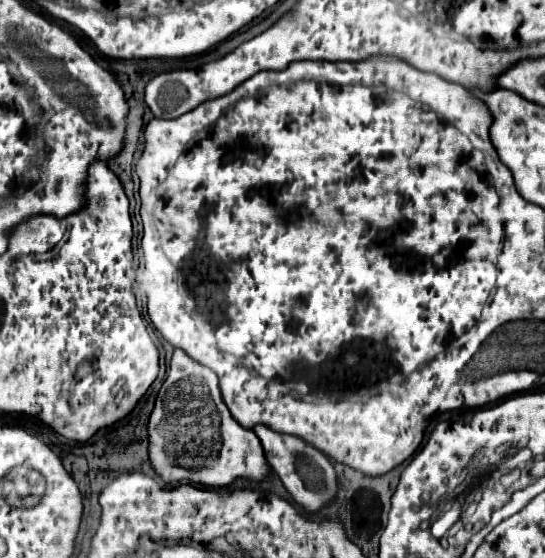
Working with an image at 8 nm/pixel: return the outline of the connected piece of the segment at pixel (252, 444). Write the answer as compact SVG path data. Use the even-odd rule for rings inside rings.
M183 351L173 353L167 379L163 381L155 407L149 415L147 435L149 463L167 485L189 481L219 489L233 485L237 479L261 483L271 475L271 467L263 455L257 435L243 429L223 403L217 375L191 361Z

